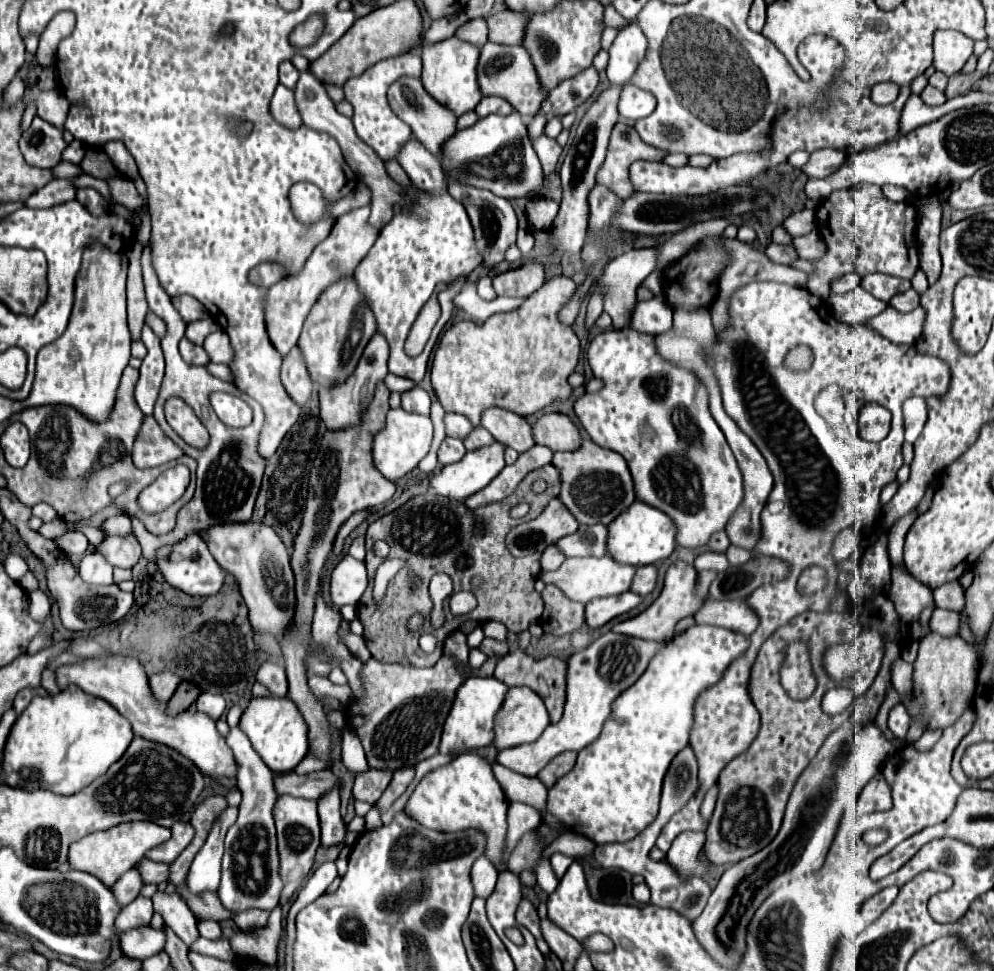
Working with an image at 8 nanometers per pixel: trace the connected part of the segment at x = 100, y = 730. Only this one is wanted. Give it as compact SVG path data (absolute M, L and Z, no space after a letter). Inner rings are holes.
M77 685L59 691L57 695L35 697L29 707L17 717L11 727L11 733L5 743L3 751L3 781L9 787L19 787L25 791L35 791L37 787L49 789L59 795L73 795L87 787L97 777L101 777L121 755L127 751L129 743L133 741L131 723L105 699L97 699L87 695Z

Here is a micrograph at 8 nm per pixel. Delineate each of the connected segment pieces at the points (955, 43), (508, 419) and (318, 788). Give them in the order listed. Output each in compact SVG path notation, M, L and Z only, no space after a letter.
M937 31L933 35L933 67L945 75L959 73L973 53L973 41L957 31Z
M491 407L481 415L481 425L501 443L523 453L535 445L531 435L531 425L517 413Z
M327 769L309 773L309 775L297 775L293 771L293 773L273 777L273 783L275 783L275 791L279 795L289 793L293 797L319 799L325 791L329 791L333 785L337 785L337 777Z

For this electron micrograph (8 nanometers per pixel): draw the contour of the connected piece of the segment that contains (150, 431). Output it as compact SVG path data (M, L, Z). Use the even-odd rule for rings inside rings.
M147 415L137 435L137 443L133 445L133 451L131 451L133 463L139 469L145 469L145 467L165 465L173 459L179 459L181 455L183 451L161 431L157 421L151 415Z

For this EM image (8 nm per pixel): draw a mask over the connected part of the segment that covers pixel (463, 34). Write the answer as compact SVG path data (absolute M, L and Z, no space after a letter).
M471 19L471 21L463 23L457 29L455 37L465 41L465 43L473 43L477 47L483 47L487 43L487 23L485 23L485 19Z

